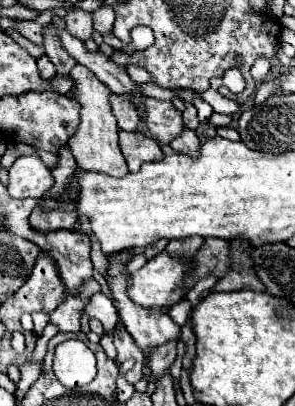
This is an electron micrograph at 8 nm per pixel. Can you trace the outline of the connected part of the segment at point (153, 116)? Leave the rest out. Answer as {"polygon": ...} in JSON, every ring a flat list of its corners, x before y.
{"polygon":[[145,99,145,107,147,113,141,117,151,135,159,141,159,143,171,143,175,139,175,135,181,135,183,131,183,119,181,119,181,111,177,111,171,101,157,101,157,99]]}

